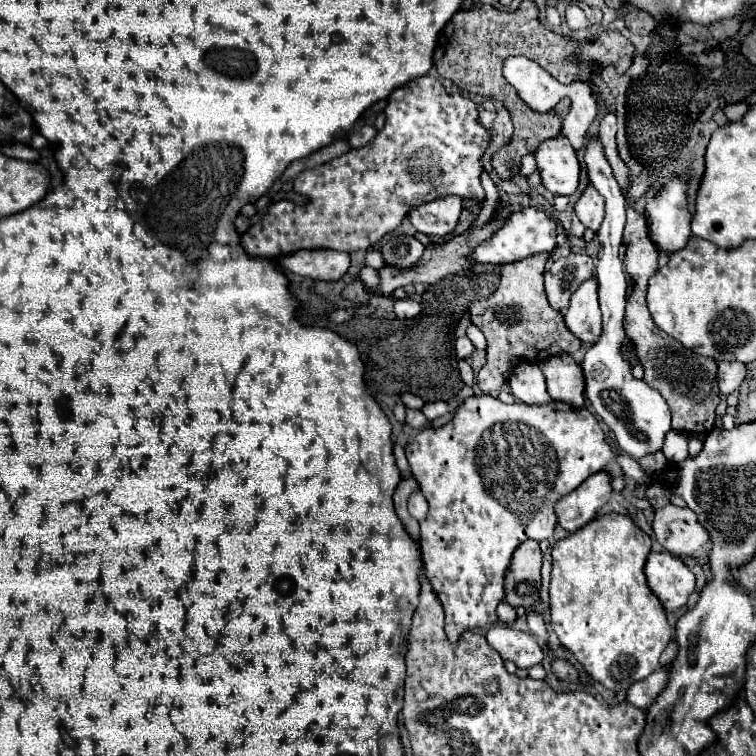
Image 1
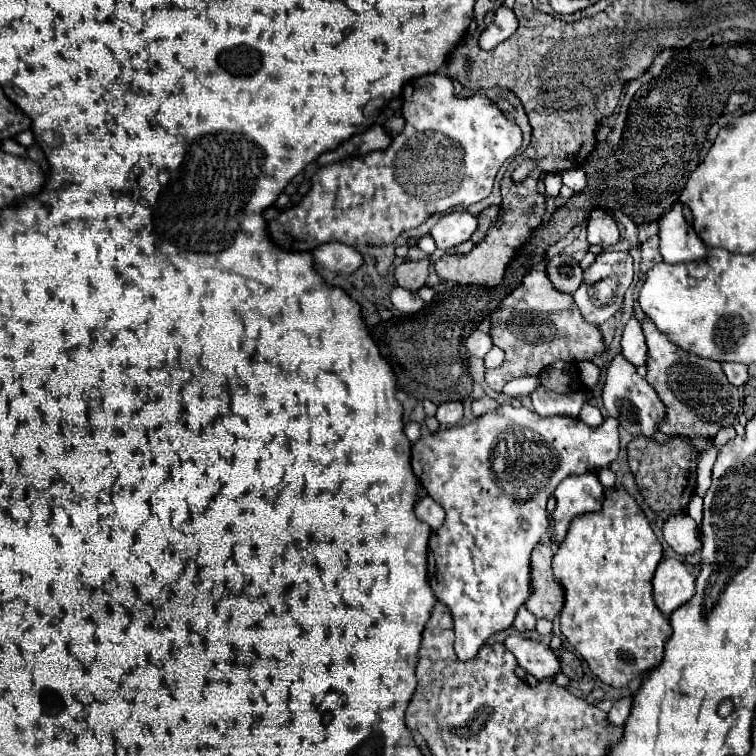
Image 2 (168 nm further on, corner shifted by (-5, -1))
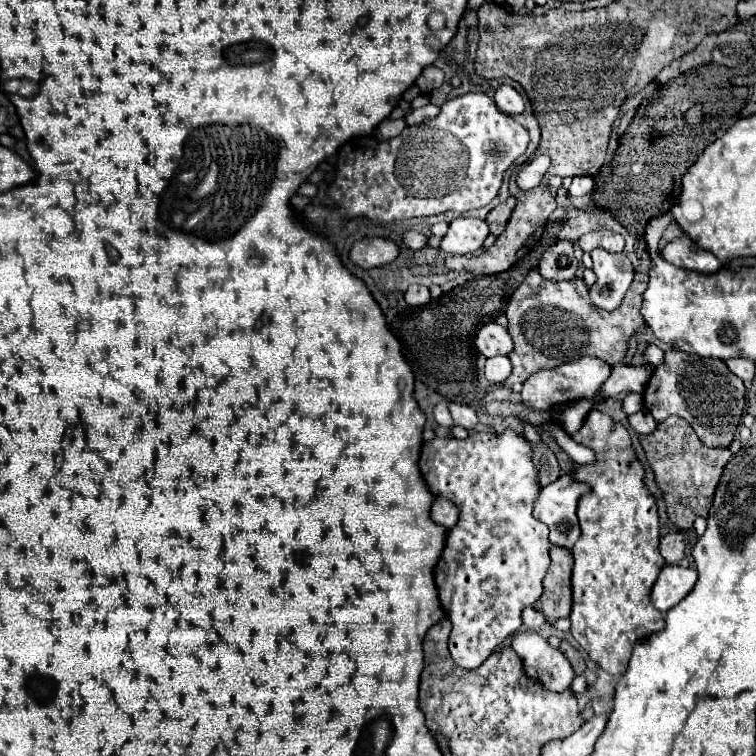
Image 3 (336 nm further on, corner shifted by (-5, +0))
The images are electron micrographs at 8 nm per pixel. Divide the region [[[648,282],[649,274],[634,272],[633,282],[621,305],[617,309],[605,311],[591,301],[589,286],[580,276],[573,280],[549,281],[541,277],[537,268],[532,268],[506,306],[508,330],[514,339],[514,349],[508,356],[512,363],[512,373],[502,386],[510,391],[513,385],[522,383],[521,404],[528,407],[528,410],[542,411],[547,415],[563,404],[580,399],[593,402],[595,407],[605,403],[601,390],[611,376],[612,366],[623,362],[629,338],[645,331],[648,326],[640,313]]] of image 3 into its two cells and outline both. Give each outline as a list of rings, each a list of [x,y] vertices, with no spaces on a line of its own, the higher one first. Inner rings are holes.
[[[532,268],[506,306],[514,349],[508,356],[512,373],[502,386],[510,391],[513,385],[524,383],[538,371],[554,369],[585,356],[597,357],[611,366],[622,363],[629,338],[645,331],[648,326],[640,313],[648,282],[649,274],[634,272],[633,282],[621,305],[605,311],[591,301],[589,286],[580,276],[573,280],[549,281],[541,277],[537,268]]]
[[[585,356],[578,361],[563,363],[554,369],[538,371],[522,383],[521,404],[528,407],[528,410],[542,411],[547,415],[563,404],[576,402],[580,399],[587,399],[588,402],[593,402],[596,407],[605,403],[601,390],[607,378],[611,376],[611,370],[612,366],[602,359]]]

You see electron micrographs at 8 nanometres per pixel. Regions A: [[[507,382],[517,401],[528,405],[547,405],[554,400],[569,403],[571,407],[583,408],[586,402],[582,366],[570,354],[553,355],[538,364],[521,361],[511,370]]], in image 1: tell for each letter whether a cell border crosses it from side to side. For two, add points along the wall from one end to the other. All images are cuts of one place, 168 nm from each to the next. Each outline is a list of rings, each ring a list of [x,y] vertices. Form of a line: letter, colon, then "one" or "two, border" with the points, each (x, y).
A: two, border (538, 364), (537, 366), (544, 377), (547, 393), (553, 399)

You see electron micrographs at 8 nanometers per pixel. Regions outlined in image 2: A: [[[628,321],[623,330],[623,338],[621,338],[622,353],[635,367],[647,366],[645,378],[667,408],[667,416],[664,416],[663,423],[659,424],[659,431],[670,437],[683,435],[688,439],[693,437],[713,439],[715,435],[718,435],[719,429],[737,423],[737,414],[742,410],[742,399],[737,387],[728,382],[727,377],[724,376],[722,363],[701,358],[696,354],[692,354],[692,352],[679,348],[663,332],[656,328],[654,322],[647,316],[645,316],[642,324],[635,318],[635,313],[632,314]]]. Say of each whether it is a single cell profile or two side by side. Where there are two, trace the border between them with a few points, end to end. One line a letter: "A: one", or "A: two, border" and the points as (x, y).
A: two, border (641, 324), (640, 328), (647, 348), (644, 364)

